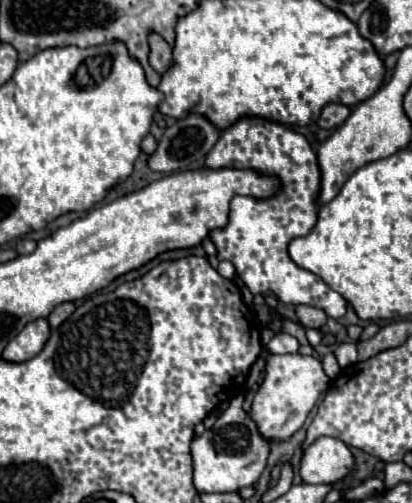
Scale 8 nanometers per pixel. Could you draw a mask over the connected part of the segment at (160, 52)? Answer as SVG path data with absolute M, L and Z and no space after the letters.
M156 32L148 34L148 42L150 42L150 66L158 74L162 74L172 62L172 50L168 42L164 42L164 38L160 38L160 34Z

